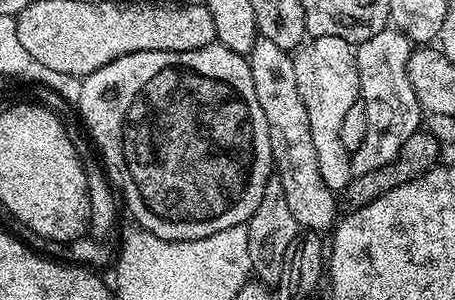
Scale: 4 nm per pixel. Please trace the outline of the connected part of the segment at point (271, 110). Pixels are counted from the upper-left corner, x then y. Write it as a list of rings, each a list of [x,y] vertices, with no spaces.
[[[257,44],[246,57],[254,80],[254,96],[258,96],[258,105],[262,107],[262,116],[266,116],[268,135],[272,138],[270,152],[274,174],[282,180],[290,213],[297,227],[305,231],[331,231],[338,218],[338,200],[334,191],[326,188],[322,172],[318,172],[318,152],[314,152],[306,104],[302,104],[298,80],[294,80],[292,54],[277,46]]]

